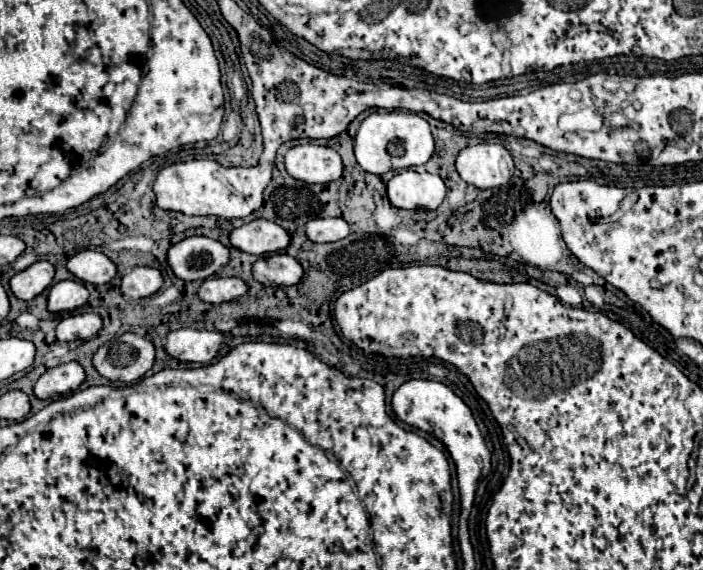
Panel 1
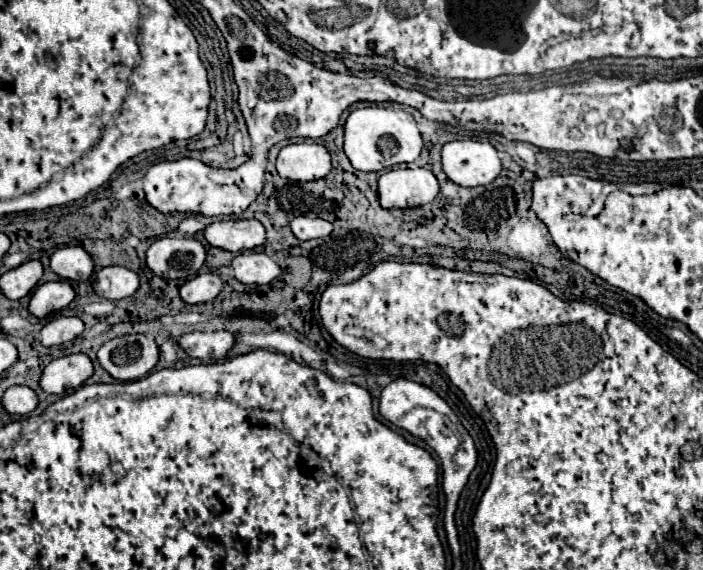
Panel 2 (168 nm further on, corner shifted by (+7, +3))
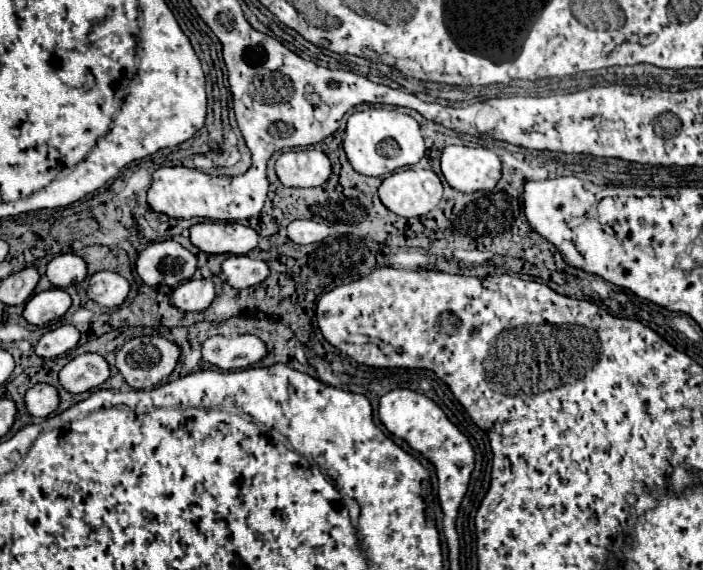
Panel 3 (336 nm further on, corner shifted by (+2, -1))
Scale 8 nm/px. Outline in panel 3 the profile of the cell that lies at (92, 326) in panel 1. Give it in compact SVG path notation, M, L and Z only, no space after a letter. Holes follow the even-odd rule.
M61 325L61 327L53 329L53 331L47 331L39 339L39 343L35 347L35 353L45 357L45 359L55 359L55 357L63 355L65 351L73 349L79 343L79 337L81 337L81 333L77 331L77 327Z

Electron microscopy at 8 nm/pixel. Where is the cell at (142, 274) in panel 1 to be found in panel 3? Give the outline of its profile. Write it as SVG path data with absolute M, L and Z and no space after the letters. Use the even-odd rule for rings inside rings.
M99 271L89 277L87 295L103 307L109 309L119 307L125 301L129 291L131 291L129 281L115 271Z

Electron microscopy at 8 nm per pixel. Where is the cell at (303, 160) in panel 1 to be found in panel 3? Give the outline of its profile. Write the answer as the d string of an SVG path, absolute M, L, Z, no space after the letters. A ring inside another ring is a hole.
M319 149L287 151L275 163L279 181L287 187L319 187L331 175L331 163Z

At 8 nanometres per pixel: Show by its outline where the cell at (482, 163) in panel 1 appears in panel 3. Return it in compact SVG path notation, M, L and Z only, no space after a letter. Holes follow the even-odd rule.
M447 145L441 153L441 171L461 193L490 193L501 179L501 161L487 147Z

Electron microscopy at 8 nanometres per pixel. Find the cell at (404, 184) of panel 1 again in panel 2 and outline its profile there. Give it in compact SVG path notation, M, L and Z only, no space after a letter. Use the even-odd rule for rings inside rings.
M398 167L378 179L378 199L384 209L406 209L430 203L438 195L438 179L420 167Z

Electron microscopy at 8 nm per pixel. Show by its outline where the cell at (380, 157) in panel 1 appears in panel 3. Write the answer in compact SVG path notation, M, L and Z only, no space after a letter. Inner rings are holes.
M369 107L365 111L355 111L347 119L343 149L351 167L361 175L387 175L399 167L415 165L425 155L425 143L421 137L419 123L397 109Z

